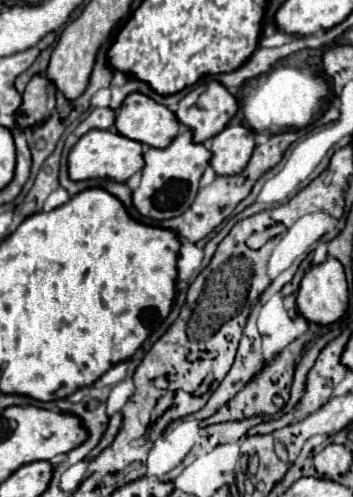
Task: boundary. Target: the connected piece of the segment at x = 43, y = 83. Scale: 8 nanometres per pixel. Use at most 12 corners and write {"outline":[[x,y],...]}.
{"outline":[[34,75],[22,93],[20,127],[48,119],[56,93],[46,75]]}

